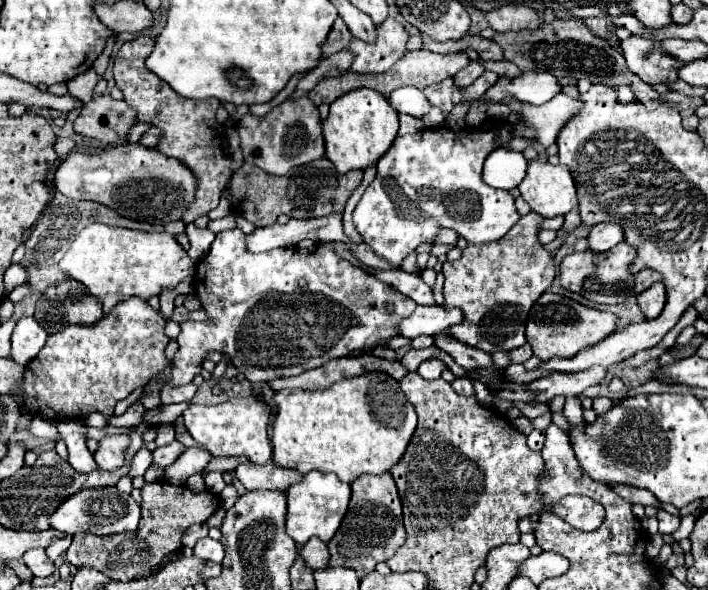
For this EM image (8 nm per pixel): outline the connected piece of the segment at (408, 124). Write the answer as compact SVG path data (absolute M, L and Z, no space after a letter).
M399 114L399 134L411 134L411 132L417 132L423 128L423 122L419 118L413 118L413 116L407 116L407 114Z

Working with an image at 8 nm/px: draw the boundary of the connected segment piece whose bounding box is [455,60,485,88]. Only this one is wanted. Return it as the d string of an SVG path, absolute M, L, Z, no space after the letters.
M473 60L467 68L463 68L457 76L455 76L455 82L459 84L459 86L469 86L469 84L473 84L481 74L485 72L485 66L481 64L481 60Z

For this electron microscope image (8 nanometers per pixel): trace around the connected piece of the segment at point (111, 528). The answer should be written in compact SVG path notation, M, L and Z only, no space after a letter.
M105 486L105 488L93 488L93 490L81 490L73 496L69 496L53 514L51 514L51 528L61 530L65 534L121 534L121 532L135 532L137 524L141 520L139 504L133 500L131 494L125 494L117 490L117 486Z

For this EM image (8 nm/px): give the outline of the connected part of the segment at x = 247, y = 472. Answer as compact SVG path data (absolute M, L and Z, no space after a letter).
M273 462L265 466L257 464L239 464L235 476L247 490L287 490L291 484L299 482L303 476L289 468L279 468Z

